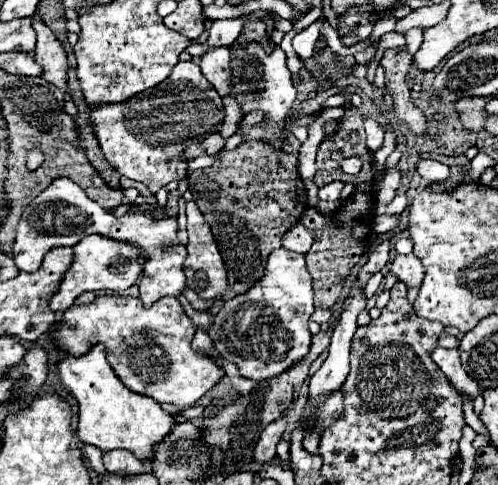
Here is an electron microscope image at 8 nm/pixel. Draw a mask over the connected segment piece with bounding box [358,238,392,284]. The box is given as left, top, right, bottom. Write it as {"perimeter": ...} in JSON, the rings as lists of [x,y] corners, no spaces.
{"perimeter":[[[392,238],[380,242],[380,244],[368,254],[368,262],[360,268],[360,274],[358,274],[358,278],[362,280],[362,284],[366,284],[368,278],[370,278],[374,272],[384,270],[386,262],[388,262],[388,252],[390,252],[390,248],[392,248]]]}

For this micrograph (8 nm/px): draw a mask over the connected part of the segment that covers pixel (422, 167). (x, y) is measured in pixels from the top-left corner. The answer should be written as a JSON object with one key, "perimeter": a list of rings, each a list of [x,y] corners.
{"perimeter":[[[422,158],[416,162],[416,174],[428,182],[440,182],[448,178],[448,166],[430,158]]]}

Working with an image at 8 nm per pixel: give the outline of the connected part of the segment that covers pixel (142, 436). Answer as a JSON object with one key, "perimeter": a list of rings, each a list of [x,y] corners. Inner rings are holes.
{"perimeter":[[[94,344],[82,356],[72,356],[66,352],[58,364],[58,374],[62,386],[78,402],[78,438],[84,444],[94,444],[104,452],[126,448],[138,458],[150,460],[152,446],[172,430],[174,418],[152,398],[128,390],[108,366],[106,348],[100,344]]]}

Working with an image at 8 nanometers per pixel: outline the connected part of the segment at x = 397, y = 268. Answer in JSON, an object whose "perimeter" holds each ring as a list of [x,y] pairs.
{"perimeter":[[[414,254],[396,256],[396,260],[390,264],[390,274],[394,274],[408,288],[420,288],[424,280],[424,268]]]}

